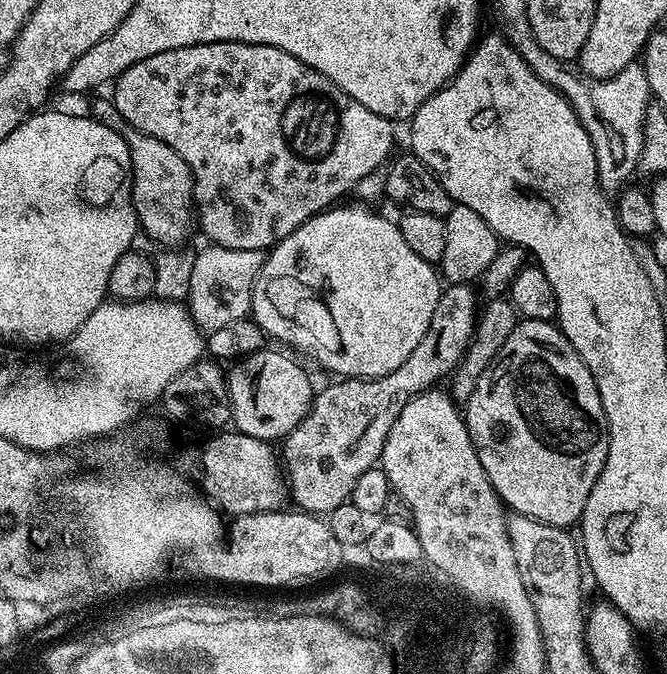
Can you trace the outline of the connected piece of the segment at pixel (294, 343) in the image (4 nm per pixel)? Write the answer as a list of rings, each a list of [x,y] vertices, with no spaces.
[[[333,206],[325,211],[310,217],[298,230],[294,230],[286,238],[282,238],[275,244],[264,257],[264,265],[254,282],[252,291],[251,319],[255,320],[262,329],[265,337],[281,340],[293,353],[301,352],[304,356],[313,356],[328,372],[333,372],[336,378],[363,378],[373,380],[379,376],[390,374],[390,370],[398,370],[410,354],[414,354],[414,346],[422,342],[422,334],[426,334],[426,326],[430,326],[430,318],[434,318],[434,306],[438,306],[438,298],[442,291],[442,280],[437,269],[428,264],[406,243],[402,238],[402,230],[395,219],[387,220],[384,216],[372,212],[371,207],[359,206],[360,208],[340,208]]]

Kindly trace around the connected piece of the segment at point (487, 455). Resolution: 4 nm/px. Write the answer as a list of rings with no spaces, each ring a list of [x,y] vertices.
[[[521,319],[514,326],[514,334],[506,338],[502,350],[486,366],[482,378],[478,378],[478,386],[474,386],[474,394],[470,394],[466,405],[466,419],[468,422],[468,433],[476,447],[478,458],[482,462],[482,470],[486,470],[486,478],[490,478],[492,488],[500,495],[501,501],[517,516],[529,516],[538,521],[539,524],[549,524],[555,528],[565,530],[572,527],[583,517],[586,498],[590,498],[590,490],[594,490],[594,482],[602,474],[602,466],[608,457],[608,420],[604,417],[602,410],[602,398],[598,394],[598,386],[580,355],[570,346],[570,342],[564,337],[555,323],[546,320]]]

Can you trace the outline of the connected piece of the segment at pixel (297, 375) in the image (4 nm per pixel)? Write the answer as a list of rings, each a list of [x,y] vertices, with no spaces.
[[[261,350],[243,357],[227,369],[228,397],[230,398],[232,424],[235,431],[245,432],[259,440],[280,442],[296,429],[298,422],[302,422],[302,418],[306,418],[314,399],[314,387],[312,388],[311,378],[304,373],[303,366],[295,364],[291,360],[293,357],[287,351],[284,351],[285,353],[268,351]]]

